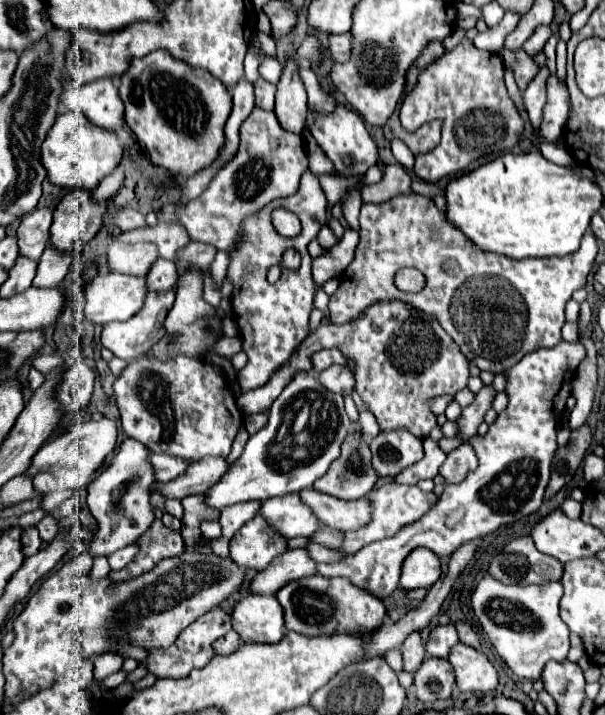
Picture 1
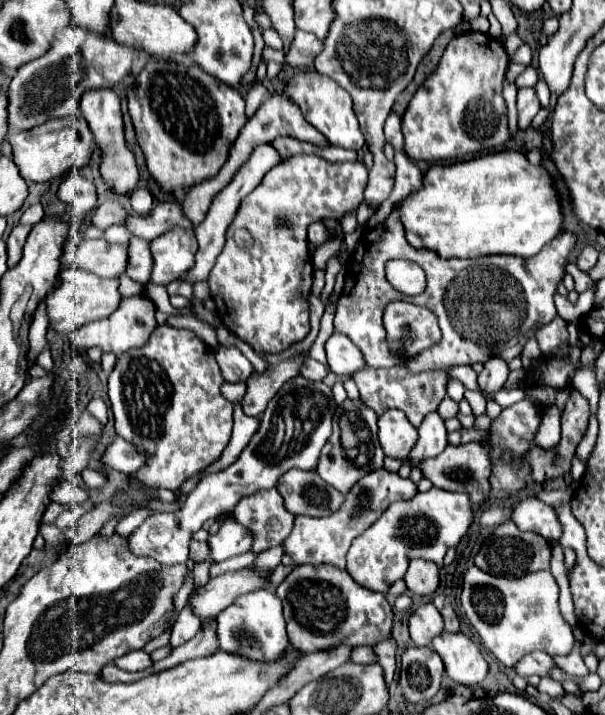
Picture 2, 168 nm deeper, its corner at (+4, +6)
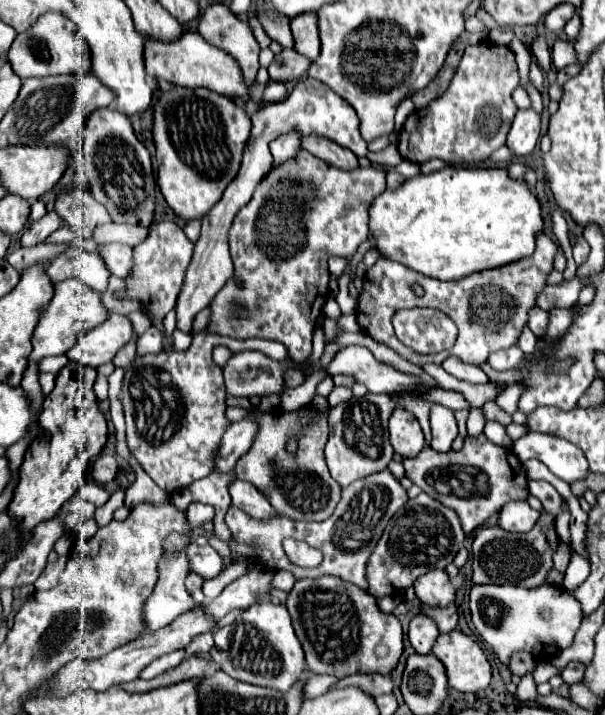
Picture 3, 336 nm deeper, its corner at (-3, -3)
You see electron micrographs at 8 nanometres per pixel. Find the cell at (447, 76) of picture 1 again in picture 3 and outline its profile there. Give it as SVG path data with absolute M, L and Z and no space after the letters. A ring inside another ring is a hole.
M488 41L468 45L448 91L426 109L414 111L404 123L404 129L398 135L400 155L412 163L426 163L430 159L442 159L456 165L486 161L506 143L506 135L516 115L510 93L518 87L518 81L516 59L508 47Z

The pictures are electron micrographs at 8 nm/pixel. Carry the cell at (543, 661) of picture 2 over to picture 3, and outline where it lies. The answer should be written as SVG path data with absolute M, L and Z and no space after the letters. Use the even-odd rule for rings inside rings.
M516 653L516 657L512 657L512 665L508 667L514 675L524 677L536 669L536 659L530 653Z

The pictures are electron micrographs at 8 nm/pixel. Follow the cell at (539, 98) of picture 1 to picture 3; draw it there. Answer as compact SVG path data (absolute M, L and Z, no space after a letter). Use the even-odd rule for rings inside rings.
M524 109L516 113L506 145L518 157L526 157L534 151L538 137L540 137L540 113L536 113L534 109Z

